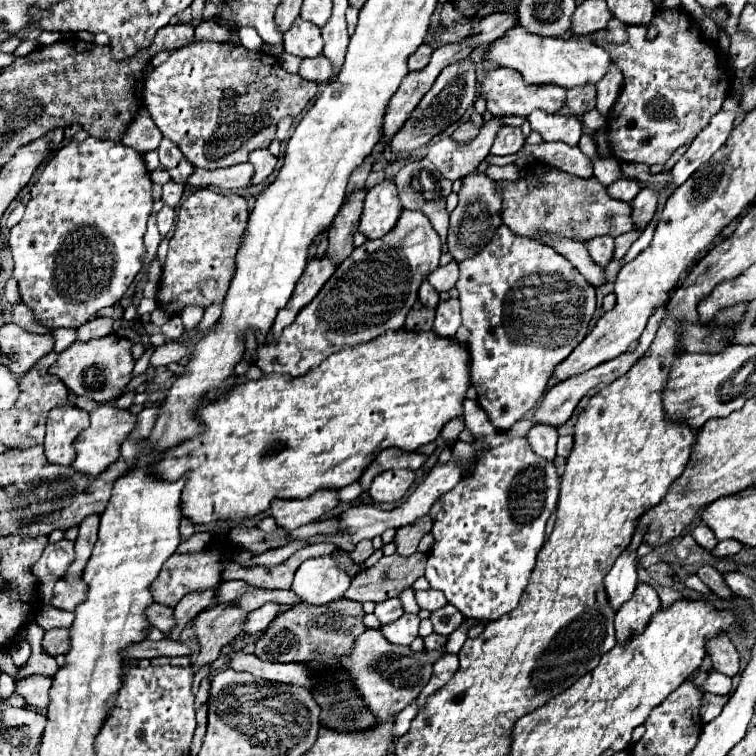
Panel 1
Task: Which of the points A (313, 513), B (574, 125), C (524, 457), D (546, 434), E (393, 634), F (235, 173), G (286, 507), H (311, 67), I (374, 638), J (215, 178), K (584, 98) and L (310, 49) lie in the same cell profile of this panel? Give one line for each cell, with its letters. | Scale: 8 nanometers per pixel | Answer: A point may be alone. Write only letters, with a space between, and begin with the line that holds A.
A G
B
C
D
E
F J
H
I
K
L

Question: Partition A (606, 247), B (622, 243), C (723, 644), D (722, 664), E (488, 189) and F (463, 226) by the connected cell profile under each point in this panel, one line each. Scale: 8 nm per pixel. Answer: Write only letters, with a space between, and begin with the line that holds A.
A
B
C D
E F

